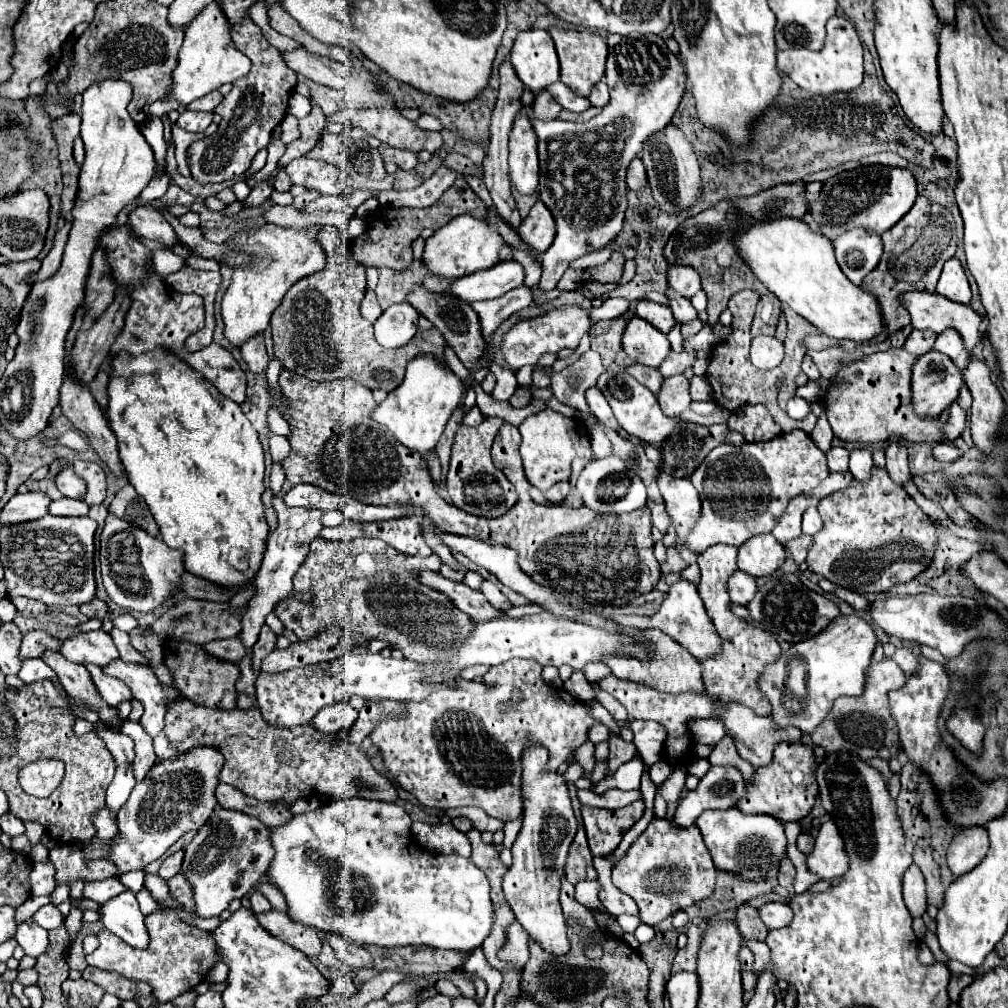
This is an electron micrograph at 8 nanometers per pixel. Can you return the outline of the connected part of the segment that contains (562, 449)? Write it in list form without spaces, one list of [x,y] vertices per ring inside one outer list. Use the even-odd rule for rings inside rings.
[[[543,409],[531,417],[527,417],[519,425],[521,433],[521,461],[525,469],[527,481],[537,487],[539,491],[547,491],[551,485],[559,481],[569,481],[571,477],[571,461],[575,457],[593,457],[591,443],[589,443],[589,431],[581,419],[569,419],[561,413],[555,413],[553,409]]]

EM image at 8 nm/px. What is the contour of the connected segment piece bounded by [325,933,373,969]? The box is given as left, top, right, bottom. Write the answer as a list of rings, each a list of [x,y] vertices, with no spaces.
[[[325,933],[325,937],[327,937],[329,945],[337,951],[339,959],[345,961],[349,967],[353,967],[353,969],[371,969],[373,967],[373,957],[363,947],[345,941],[337,933]]]

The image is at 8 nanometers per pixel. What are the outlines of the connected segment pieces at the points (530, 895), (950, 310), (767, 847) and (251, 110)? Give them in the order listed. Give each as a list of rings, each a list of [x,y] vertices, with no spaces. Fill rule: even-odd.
[[[529,747],[523,753],[523,827],[511,847],[513,867],[509,867],[503,877],[503,893],[509,907],[515,913],[515,919],[531,935],[531,939],[551,955],[569,953],[571,943],[567,937],[567,925],[561,913],[559,903],[559,885],[561,873],[565,873],[565,859],[569,845],[575,837],[577,821],[573,815],[571,799],[563,777],[557,773],[547,773],[547,749]]]
[[[907,291],[901,295],[901,305],[911,315],[911,325],[915,329],[931,329],[943,333],[945,329],[957,329],[965,341],[967,351],[979,343],[979,323],[981,317],[961,303],[953,303],[939,293],[929,291]]]
[[[731,807],[725,811],[703,811],[697,827],[719,871],[739,875],[747,881],[771,881],[779,875],[781,861],[787,855],[787,837],[779,819],[771,815],[747,815]]]
[[[251,19],[231,25],[231,37],[237,49],[251,59],[251,71],[233,83],[233,89],[223,97],[215,111],[223,117],[215,135],[205,137],[189,145],[189,169],[191,177],[199,183],[221,183],[239,179],[251,165],[257,151],[265,149],[271,141],[271,129],[279,125],[287,113],[289,97],[295,81],[295,71],[291,71],[279,51],[269,45],[261,29],[251,23]]]

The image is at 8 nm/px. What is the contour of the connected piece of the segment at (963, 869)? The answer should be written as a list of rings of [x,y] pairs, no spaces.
[[[967,827],[953,839],[947,849],[947,865],[955,877],[975,869],[989,851],[989,837],[985,827]]]

